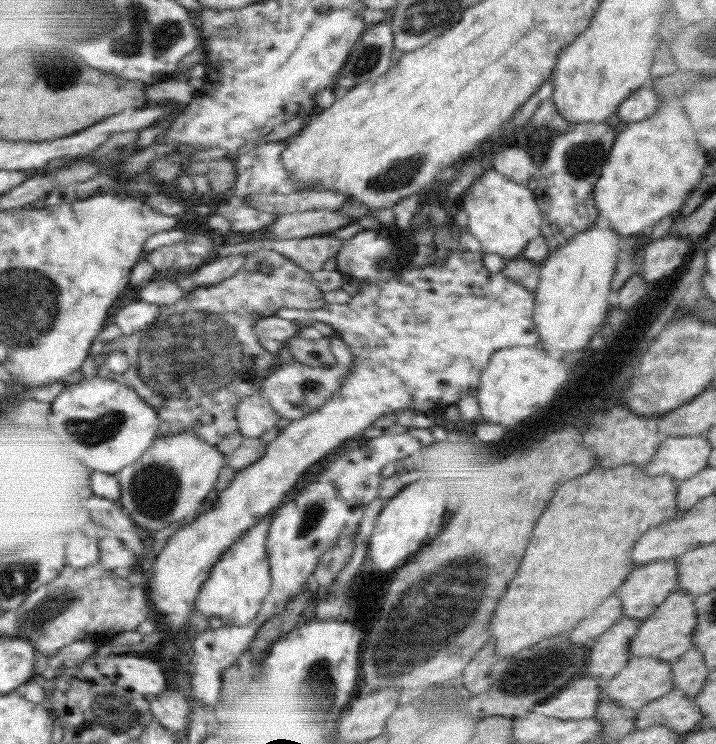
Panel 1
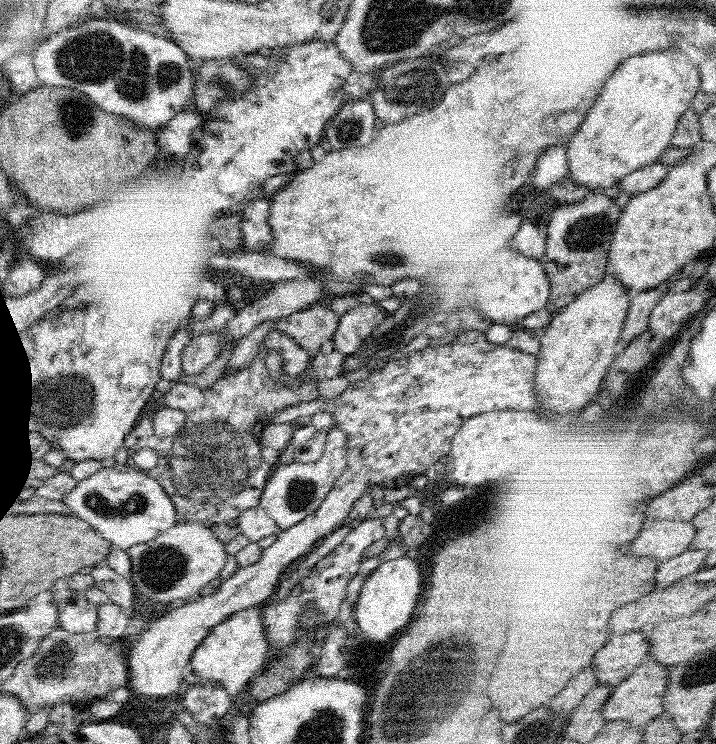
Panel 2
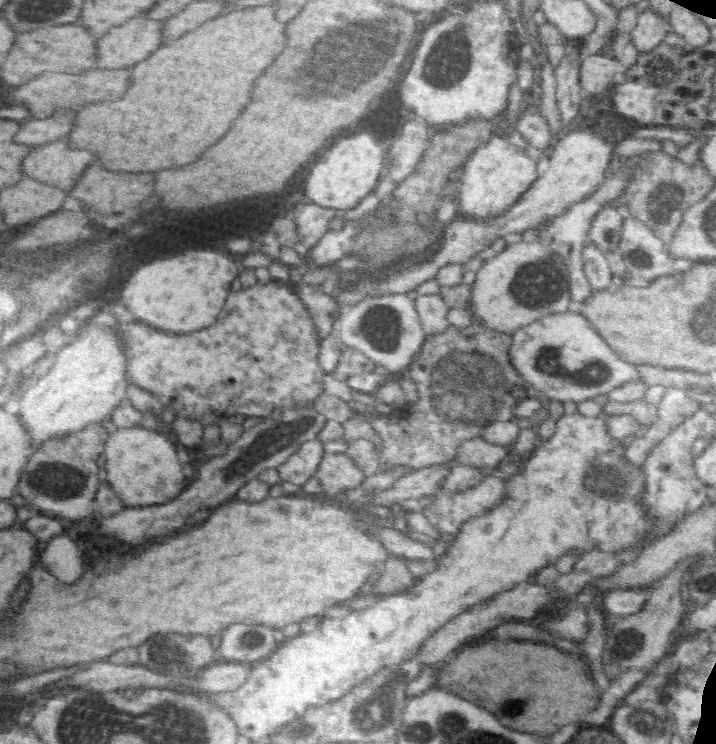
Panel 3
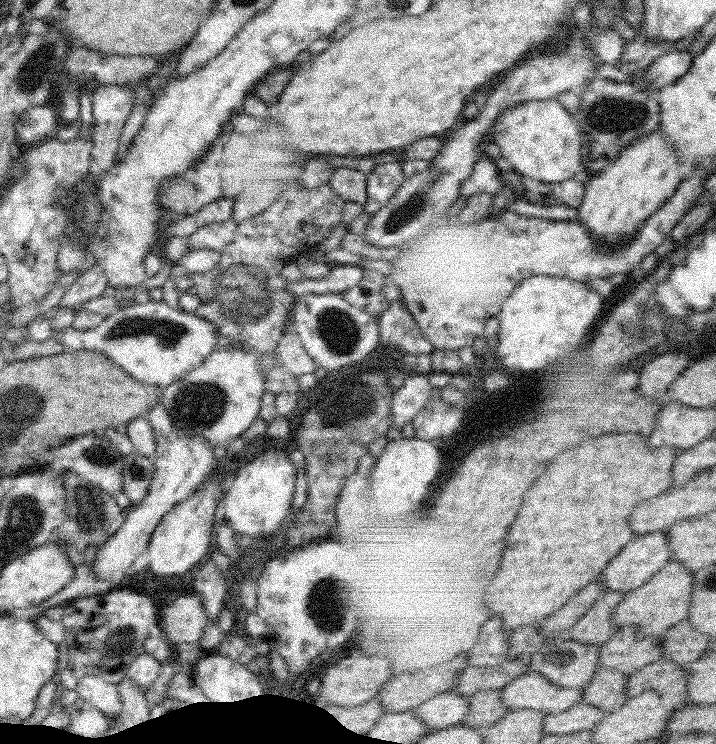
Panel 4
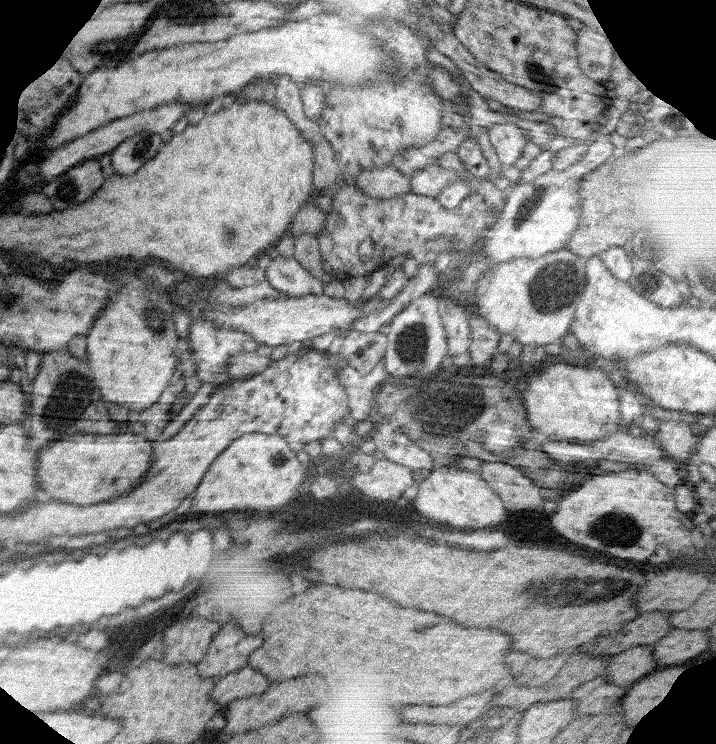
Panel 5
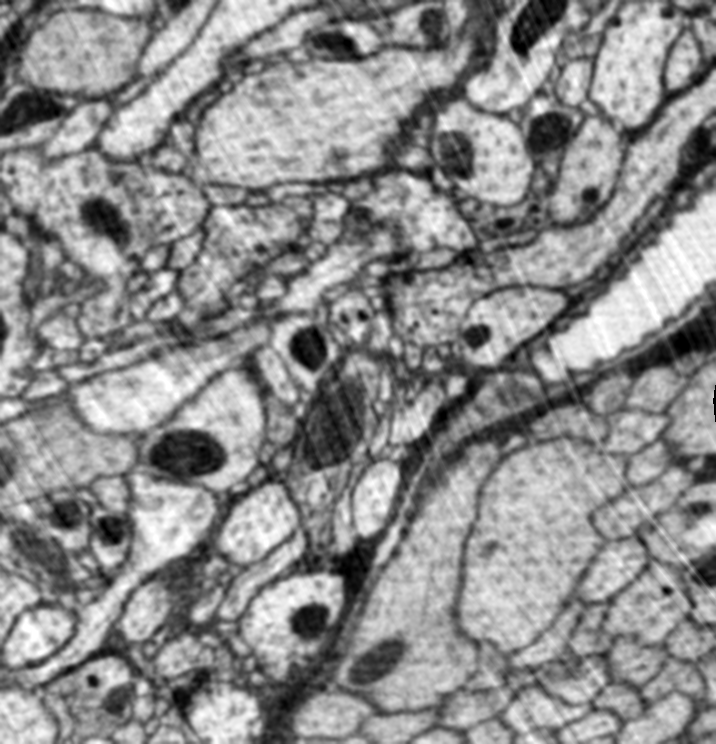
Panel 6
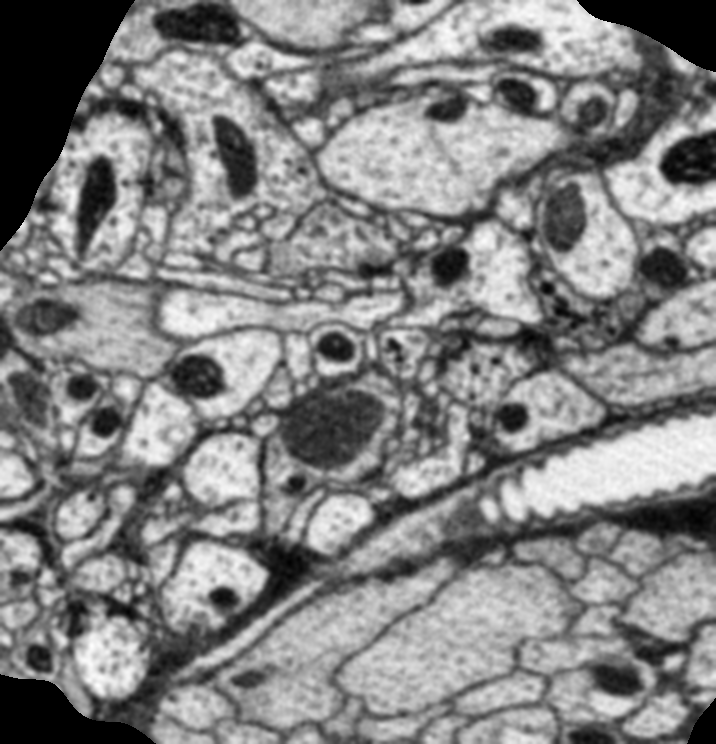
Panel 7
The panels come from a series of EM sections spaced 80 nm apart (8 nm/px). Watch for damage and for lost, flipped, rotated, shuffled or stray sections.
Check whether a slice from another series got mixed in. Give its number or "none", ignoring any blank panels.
none

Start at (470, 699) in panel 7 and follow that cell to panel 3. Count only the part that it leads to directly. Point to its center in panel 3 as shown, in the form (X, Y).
(120, 48)

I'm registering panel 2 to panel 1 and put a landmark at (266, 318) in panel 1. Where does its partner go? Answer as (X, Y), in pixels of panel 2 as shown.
(271, 424)

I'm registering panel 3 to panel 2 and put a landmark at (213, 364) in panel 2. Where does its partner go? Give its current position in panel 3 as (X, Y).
(441, 473)

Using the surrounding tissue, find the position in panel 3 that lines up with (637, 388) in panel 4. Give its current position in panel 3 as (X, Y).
(101, 208)

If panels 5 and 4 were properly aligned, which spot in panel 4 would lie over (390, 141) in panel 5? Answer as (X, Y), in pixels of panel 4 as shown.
(213, 192)

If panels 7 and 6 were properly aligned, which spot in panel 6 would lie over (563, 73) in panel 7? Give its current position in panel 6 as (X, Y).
(381, 13)

